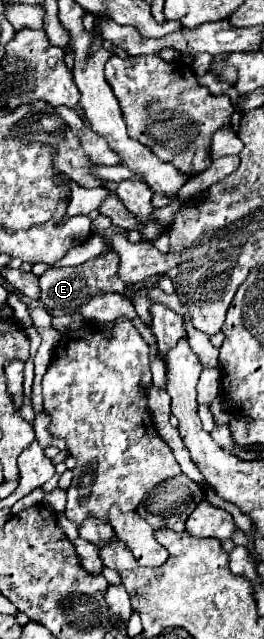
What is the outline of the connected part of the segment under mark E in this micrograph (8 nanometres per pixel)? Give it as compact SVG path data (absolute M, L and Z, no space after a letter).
M108 250L108 252L104 252L104 256L98 256L96 260L88 260L80 266L50 268L40 276L40 290L42 290L40 302L48 310L80 312L80 306L84 306L88 300L92 300L94 296L98 296L102 292L120 292L120 294L124 294L126 284L120 280L116 266L118 266L118 254L114 250Z

